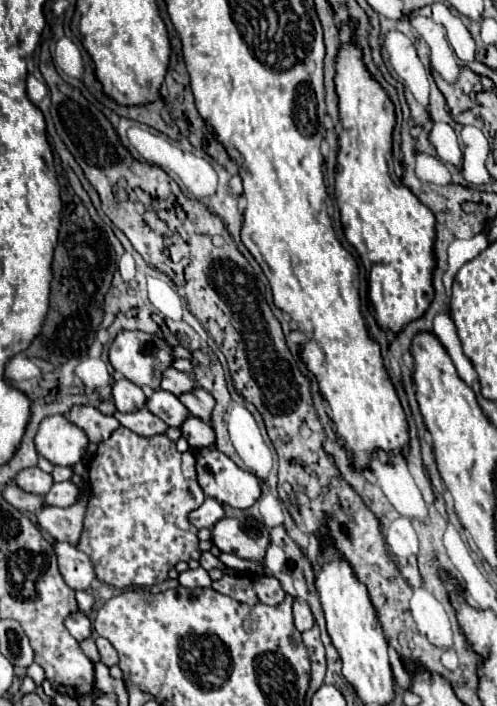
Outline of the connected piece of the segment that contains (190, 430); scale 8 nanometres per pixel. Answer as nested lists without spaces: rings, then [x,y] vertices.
[[[189,417],[183,425],[181,425],[183,437],[187,439],[187,443],[191,445],[191,449],[205,449],[215,445],[215,431],[209,423],[199,421],[197,417]]]

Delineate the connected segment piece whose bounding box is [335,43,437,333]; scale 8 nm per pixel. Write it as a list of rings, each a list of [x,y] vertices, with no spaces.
[[[343,45],[337,55],[337,95],[339,95],[339,115],[343,133],[339,135],[339,155],[335,169],[335,197],[341,209],[341,223],[347,241],[355,247],[361,263],[369,271],[369,299],[375,309],[375,321],[379,329],[401,333],[411,321],[423,317],[429,309],[435,289],[433,289],[433,269],[435,259],[435,215],[401,183],[397,183],[389,173],[391,135],[395,127],[395,107],[389,101],[381,85],[369,75],[361,61],[361,51],[355,45]]]

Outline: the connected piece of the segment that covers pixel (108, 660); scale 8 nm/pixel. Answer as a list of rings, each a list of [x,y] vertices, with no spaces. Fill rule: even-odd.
[[[97,637],[97,639],[95,639],[95,643],[97,643],[99,655],[101,655],[101,663],[105,663],[107,667],[111,667],[111,665],[117,665],[117,663],[119,663],[117,651],[115,651],[115,647],[113,647],[113,645],[111,645],[107,639]]]

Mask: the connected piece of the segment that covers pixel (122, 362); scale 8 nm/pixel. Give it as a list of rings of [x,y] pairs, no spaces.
[[[121,331],[111,345],[109,361],[115,367],[115,371],[123,373],[135,385],[149,385],[153,389],[159,389],[161,375],[165,369],[171,367],[175,357],[173,357],[173,347],[157,335],[147,335],[143,331]]]

